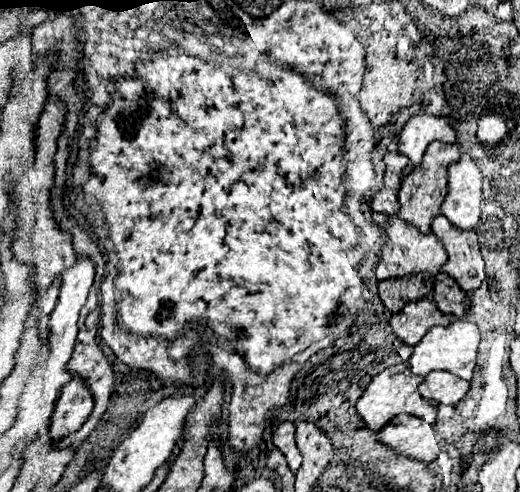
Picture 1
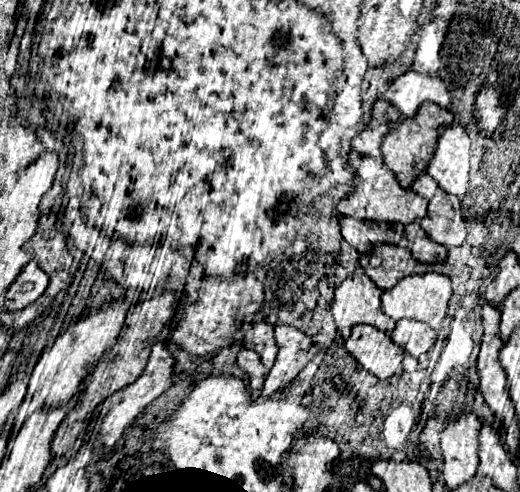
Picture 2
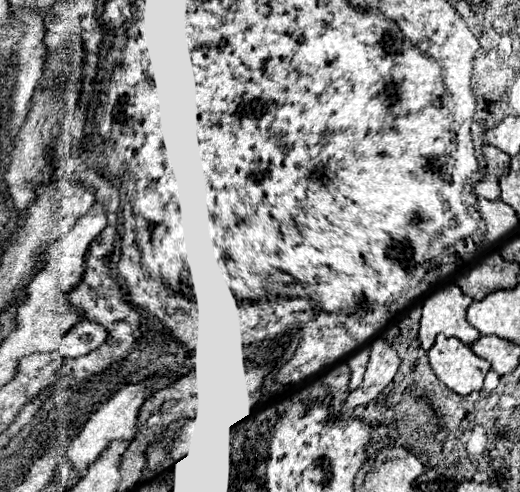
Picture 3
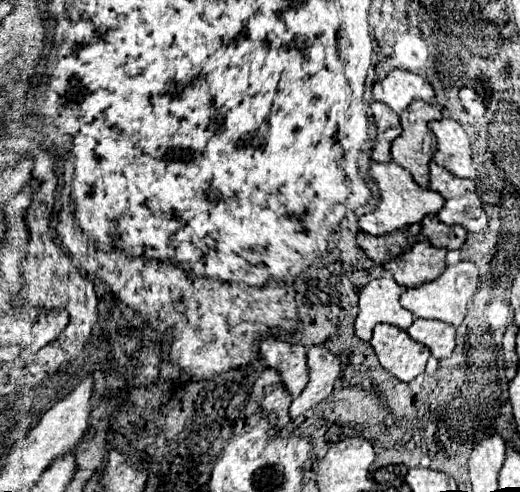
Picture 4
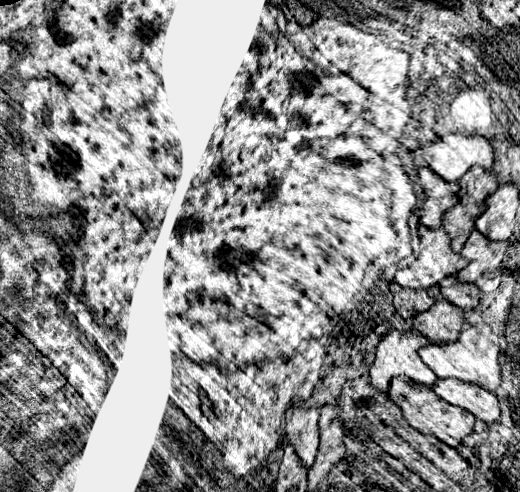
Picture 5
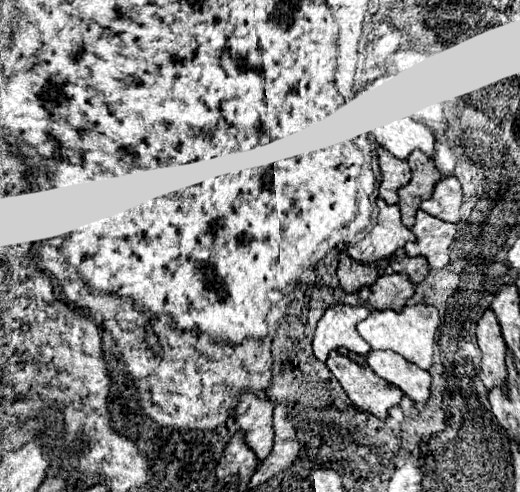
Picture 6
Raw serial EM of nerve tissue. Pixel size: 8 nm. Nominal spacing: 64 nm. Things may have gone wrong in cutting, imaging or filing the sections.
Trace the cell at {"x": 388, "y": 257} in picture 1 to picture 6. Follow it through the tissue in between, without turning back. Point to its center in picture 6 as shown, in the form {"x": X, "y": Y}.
{"x": 392, "y": 234}

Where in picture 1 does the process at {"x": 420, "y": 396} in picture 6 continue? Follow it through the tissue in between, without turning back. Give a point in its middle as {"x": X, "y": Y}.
{"x": 446, "y": 388}

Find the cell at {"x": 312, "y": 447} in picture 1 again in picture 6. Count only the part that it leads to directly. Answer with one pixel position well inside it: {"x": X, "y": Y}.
{"x": 285, "y": 450}

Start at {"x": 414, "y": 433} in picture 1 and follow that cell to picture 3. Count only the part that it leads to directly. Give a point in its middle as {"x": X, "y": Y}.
{"x": 453, "y": 362}

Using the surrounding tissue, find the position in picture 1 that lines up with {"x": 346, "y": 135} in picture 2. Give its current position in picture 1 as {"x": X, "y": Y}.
{"x": 370, "y": 200}

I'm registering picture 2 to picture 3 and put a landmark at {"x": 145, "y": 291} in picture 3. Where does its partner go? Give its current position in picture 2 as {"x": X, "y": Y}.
{"x": 77, "y": 240}

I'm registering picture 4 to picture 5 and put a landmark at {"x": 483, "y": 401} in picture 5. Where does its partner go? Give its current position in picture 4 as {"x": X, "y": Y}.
{"x": 441, "y": 339}

